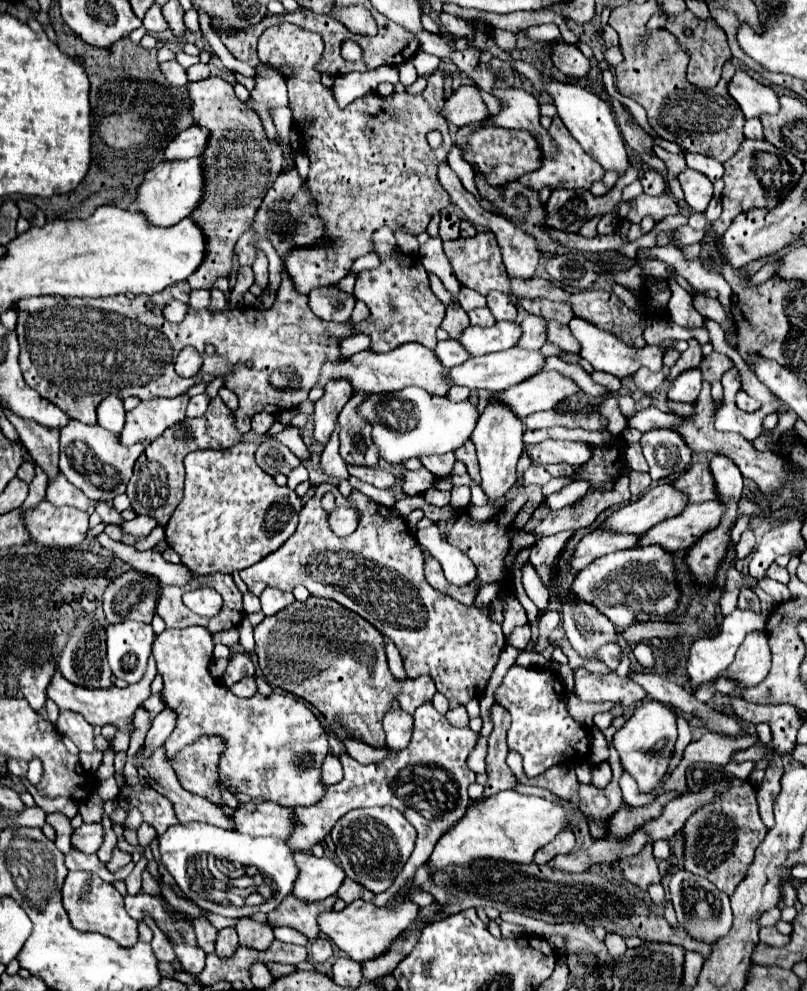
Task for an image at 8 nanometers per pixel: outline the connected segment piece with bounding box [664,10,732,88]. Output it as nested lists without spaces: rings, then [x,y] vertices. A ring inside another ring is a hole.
[[[684,10],[678,16],[668,16],[664,30],[668,30],[670,34],[676,36],[680,48],[684,48],[690,54],[690,62],[688,62],[688,80],[696,86],[702,88],[712,88],[718,84],[720,80],[720,72],[726,60],[732,58],[730,54],[730,46],[726,40],[726,32],[720,26],[712,26],[712,18],[700,20],[698,16],[694,16],[690,10]],[[686,30],[690,30],[692,34],[686,34]]]

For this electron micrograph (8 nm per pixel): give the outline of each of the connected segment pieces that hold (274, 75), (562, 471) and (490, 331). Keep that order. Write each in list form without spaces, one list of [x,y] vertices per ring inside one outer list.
[[[260,64],[256,68],[256,76],[254,76],[256,86],[250,90],[250,98],[246,100],[246,104],[256,110],[256,114],[262,120],[262,126],[268,134],[270,140],[278,140],[278,132],[272,120],[272,110],[282,108],[288,104],[288,92],[286,92],[286,84],[284,84],[284,76],[266,66]]]
[[[612,438],[610,444],[588,446],[592,450],[592,458],[586,464],[531,465],[522,476],[524,486],[530,482],[548,482],[550,478],[572,478],[572,482],[586,480],[590,484],[590,490],[612,490],[616,480],[626,470],[626,442],[622,438]]]
[[[496,322],[490,328],[468,326],[458,336],[458,342],[464,346],[464,350],[468,350],[468,354],[482,356],[512,348],[518,338],[520,338],[520,326],[516,322]]]

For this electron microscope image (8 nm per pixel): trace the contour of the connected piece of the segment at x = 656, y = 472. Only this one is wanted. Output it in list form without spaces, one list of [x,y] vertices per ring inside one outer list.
[[[670,428],[650,430],[642,434],[640,446],[646,456],[652,480],[680,476],[692,458],[690,446],[676,430]]]

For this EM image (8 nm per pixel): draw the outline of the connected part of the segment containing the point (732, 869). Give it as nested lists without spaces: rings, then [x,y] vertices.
[[[732,780],[728,792],[720,794],[712,804],[700,808],[684,824],[686,834],[686,870],[708,878],[718,890],[728,896],[734,894],[740,880],[744,880],[748,866],[754,860],[754,852],[764,840],[768,828],[764,826],[756,808],[756,790],[748,780]]]

